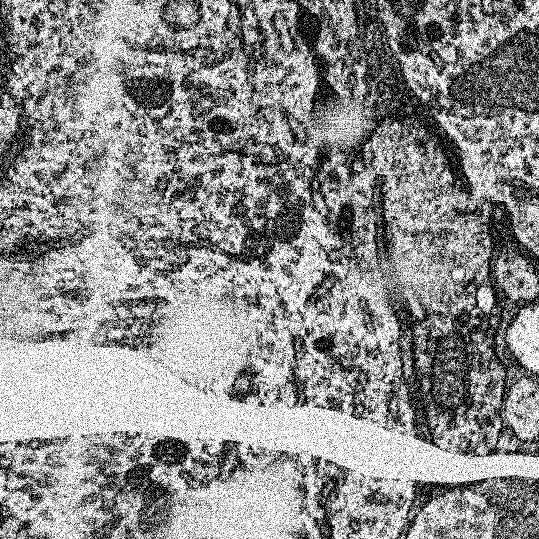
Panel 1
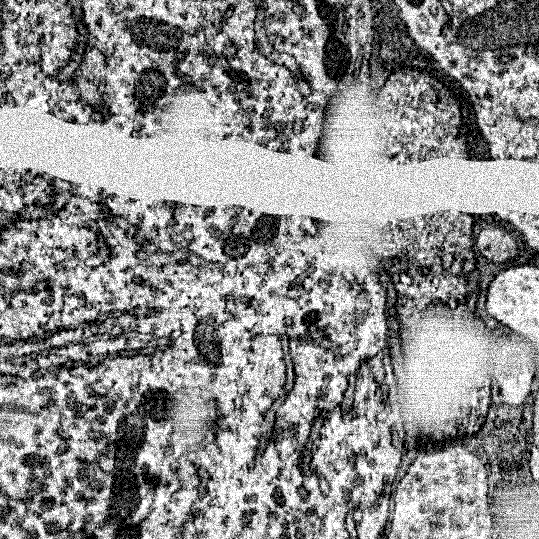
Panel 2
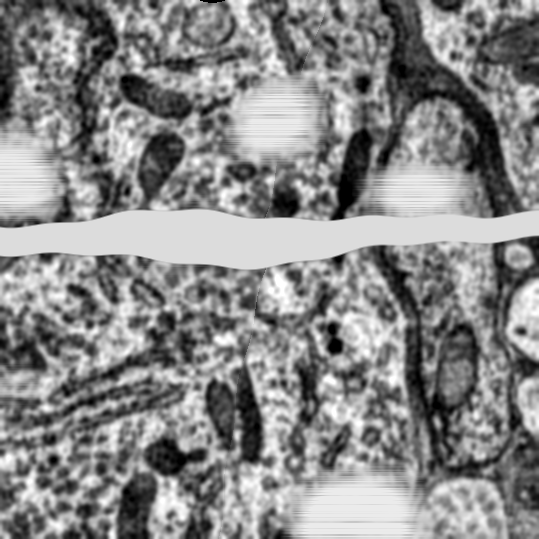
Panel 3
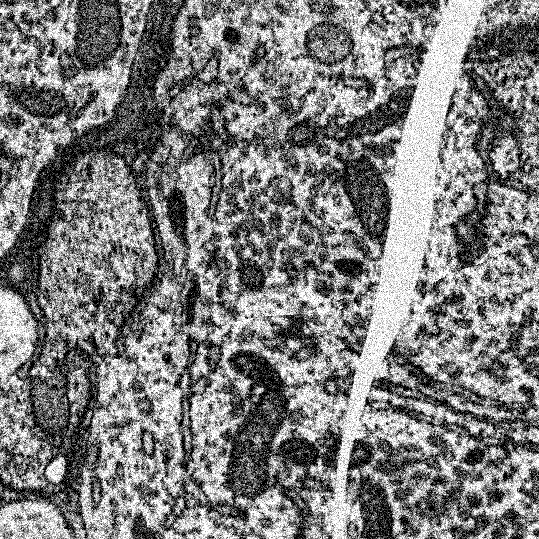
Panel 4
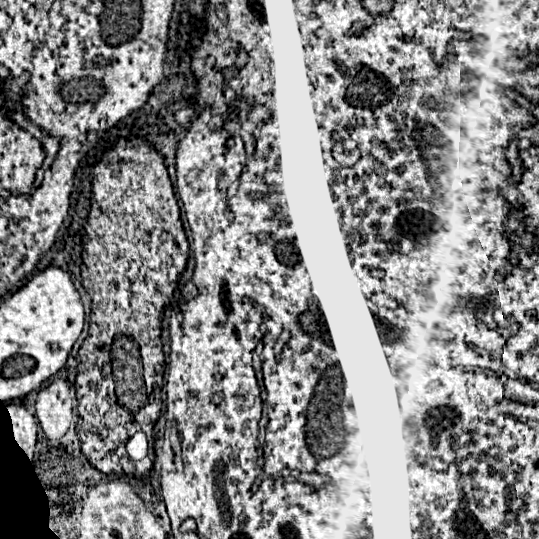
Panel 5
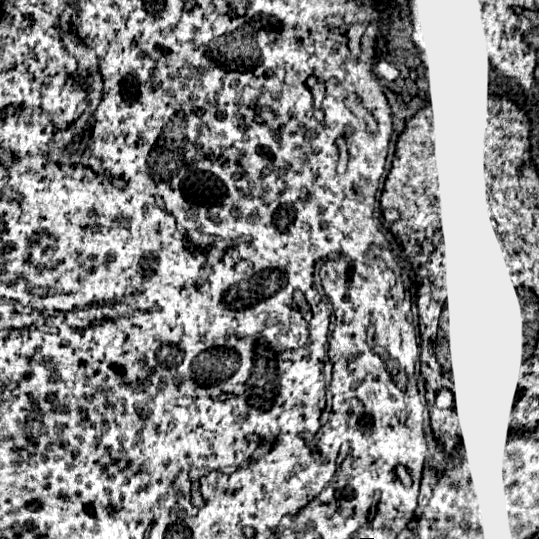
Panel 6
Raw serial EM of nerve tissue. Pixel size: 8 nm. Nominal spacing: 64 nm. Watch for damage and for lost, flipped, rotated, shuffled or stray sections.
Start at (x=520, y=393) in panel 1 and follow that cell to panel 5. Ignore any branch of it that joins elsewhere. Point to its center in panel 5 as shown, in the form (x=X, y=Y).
(x=53, y=404)

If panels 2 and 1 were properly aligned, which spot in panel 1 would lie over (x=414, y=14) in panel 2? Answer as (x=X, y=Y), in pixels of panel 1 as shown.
(x=406, y=64)

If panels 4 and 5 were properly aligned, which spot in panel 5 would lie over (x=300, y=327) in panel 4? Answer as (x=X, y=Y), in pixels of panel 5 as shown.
(x=401, y=275)

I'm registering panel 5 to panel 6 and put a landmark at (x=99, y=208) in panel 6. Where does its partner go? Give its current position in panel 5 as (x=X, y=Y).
(x=521, y=305)

